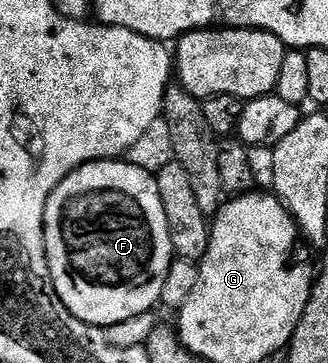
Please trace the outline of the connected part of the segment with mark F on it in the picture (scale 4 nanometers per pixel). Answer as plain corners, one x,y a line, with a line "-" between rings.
100,159
93,163
85,163
80,169
76,169
68,177
64,177
64,181
60,181
60,185
56,185
56,189
48,197
44,209
44,245
50,270
50,287
54,294
66,306
68,313
72,313
88,325
103,329
116,325
116,321
128,321
128,317
136,317
145,311
154,311
161,304
165,278
168,277
170,266
176,260
172,237
168,229
168,213
164,213
164,201
160,201
157,178
130,162
118,159

